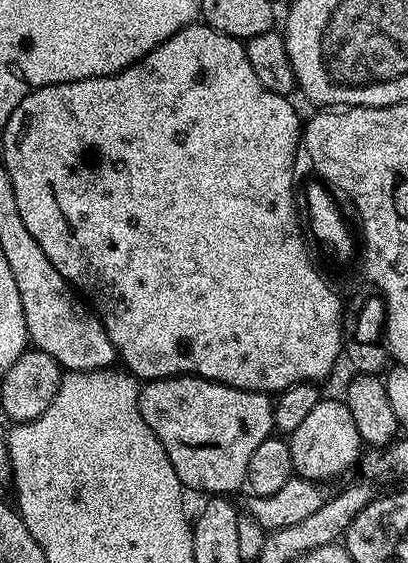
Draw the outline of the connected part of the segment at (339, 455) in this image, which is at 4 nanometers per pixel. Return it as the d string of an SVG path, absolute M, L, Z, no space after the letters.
M322 397L315 408L304 418L303 424L288 435L291 448L293 472L296 477L306 478L318 484L328 483L328 478L337 478L358 465L363 453L363 443L359 428L355 428L355 419L351 417L351 408L340 398Z

